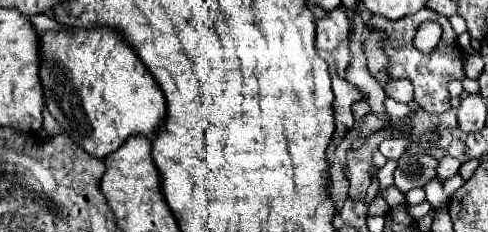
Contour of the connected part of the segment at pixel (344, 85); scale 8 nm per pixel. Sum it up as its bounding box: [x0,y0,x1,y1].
[332,72,364,127]

